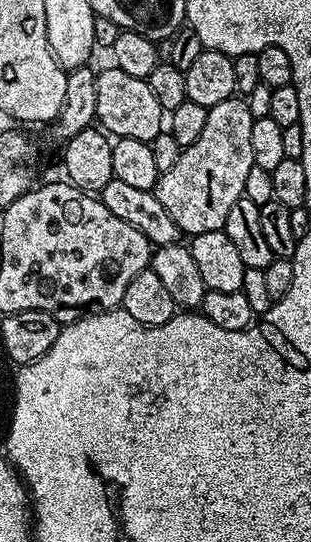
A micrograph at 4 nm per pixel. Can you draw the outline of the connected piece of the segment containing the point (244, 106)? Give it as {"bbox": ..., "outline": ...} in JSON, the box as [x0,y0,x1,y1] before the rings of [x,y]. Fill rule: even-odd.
{"bbox":[155,96,254,236],"outline":[[[233,96],[222,100],[222,104],[209,106],[206,125],[202,127],[198,140],[183,147],[177,160],[174,161],[174,166],[169,171],[161,173],[156,181],[155,196],[162,204],[162,208],[170,212],[170,218],[178,224],[181,235],[191,236],[224,229],[226,216],[230,216],[230,208],[234,208],[238,199],[245,197],[246,176],[254,166],[254,147],[250,144],[252,119],[247,101],[240,96]]]}

